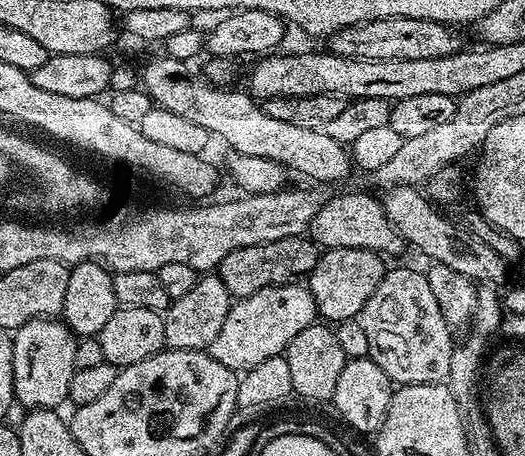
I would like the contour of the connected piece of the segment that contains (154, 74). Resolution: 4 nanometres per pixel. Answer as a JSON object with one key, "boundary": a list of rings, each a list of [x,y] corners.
{"boundary":[[[151,59],[138,68],[138,82],[146,91],[152,104],[201,125],[211,136],[223,137],[232,152],[248,157],[261,157],[277,162],[288,172],[296,171],[315,183],[339,183],[350,171],[353,164],[344,144],[333,141],[323,129],[305,129],[303,125],[293,125],[289,121],[277,121],[269,117],[265,109],[247,94],[246,90],[227,91],[226,86],[212,85],[199,79],[187,79],[188,64],[182,59]]]}

